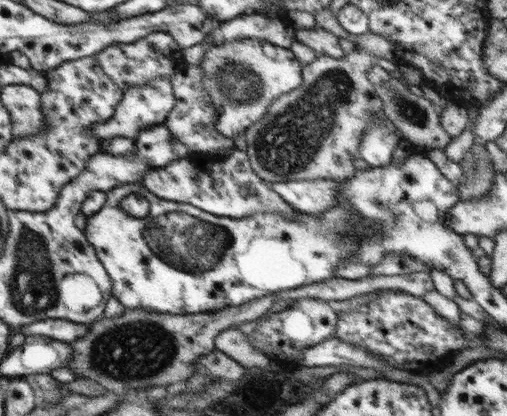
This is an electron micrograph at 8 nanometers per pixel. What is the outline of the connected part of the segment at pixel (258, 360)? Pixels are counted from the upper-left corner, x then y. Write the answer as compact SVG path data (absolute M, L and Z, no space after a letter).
M239 325L231 326L226 331L217 334L215 348L230 356L244 368L266 368L270 362L268 356L254 349L247 340L247 335L240 331Z

